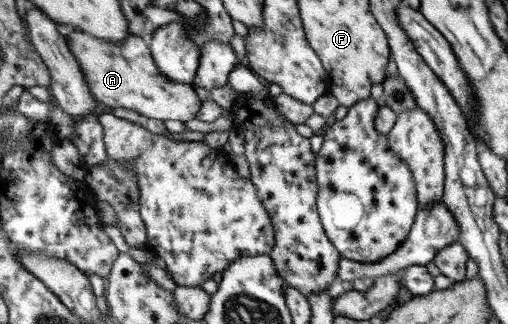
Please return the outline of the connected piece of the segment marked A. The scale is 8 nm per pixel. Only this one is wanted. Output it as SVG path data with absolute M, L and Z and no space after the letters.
M77 29L75 34L69 34L66 42L69 44L71 52L79 61L81 68L85 70L86 81L88 82L91 92L99 102L110 108L126 108L133 110L139 115L149 118L163 120L179 120L182 123L187 120L196 118L197 113L201 110L204 101L197 96L193 84L187 82L175 82L164 74L157 66L156 59L153 58L148 38L137 37L129 40L123 40L123 44L111 44L105 40L95 38L93 34L85 34L81 29Z

